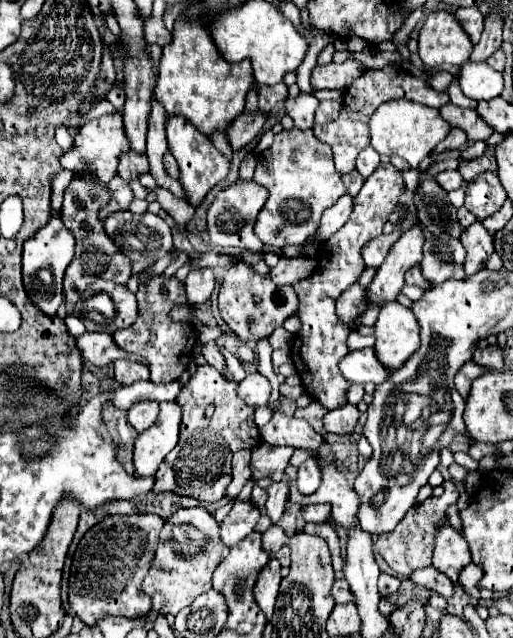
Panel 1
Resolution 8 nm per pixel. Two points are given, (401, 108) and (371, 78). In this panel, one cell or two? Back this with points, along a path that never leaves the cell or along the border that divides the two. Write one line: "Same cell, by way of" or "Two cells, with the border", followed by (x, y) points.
Two cells, with the border (370, 146), (369, 120), (382, 103), (396, 99), (409, 99), (428, 107), (439, 108)

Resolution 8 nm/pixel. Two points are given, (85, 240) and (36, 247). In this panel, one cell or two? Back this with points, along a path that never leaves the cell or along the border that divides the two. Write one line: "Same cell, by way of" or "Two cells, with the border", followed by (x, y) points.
Two cells, with the border (58, 213), (64, 225), (72, 232), (75, 239), (74, 258), (70, 265), (68, 265), (63, 278), (63, 296), (65, 296), (66, 305)

